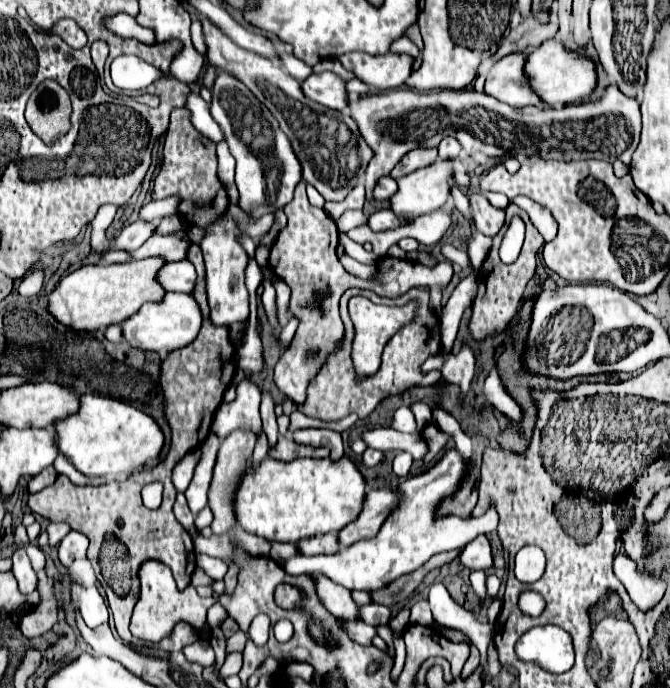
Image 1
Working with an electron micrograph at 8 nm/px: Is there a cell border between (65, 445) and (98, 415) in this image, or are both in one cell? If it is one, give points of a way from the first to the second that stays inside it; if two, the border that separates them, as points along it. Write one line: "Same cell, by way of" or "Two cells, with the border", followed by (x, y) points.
Same cell, by way of (87, 432)

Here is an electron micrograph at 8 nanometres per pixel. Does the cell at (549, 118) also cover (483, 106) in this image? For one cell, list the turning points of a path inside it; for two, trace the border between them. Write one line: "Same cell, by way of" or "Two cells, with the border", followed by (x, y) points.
Same cell, by way of (516, 117)

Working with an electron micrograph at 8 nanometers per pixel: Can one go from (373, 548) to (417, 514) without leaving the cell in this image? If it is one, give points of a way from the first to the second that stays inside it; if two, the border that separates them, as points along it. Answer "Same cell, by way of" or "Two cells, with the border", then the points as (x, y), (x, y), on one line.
Same cell, by way of (383, 553), (394, 529)

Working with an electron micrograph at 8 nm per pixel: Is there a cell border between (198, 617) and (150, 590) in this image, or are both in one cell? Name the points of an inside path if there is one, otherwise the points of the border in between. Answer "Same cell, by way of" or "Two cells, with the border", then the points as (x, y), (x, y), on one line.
Same cell, by way of (180, 599), (155, 589)

